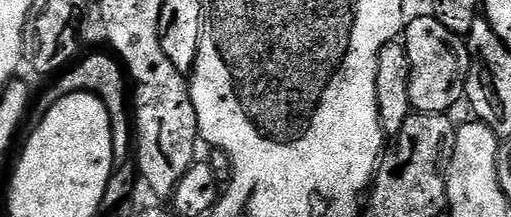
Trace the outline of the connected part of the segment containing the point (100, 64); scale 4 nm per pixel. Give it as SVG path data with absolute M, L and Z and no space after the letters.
M108 52L105 53L93 53L90 57L85 58L82 56L76 63L70 64L64 71L58 72L56 76L50 80L54 81L51 82L38 97L36 94L35 100L32 102L27 114L28 124L30 126L38 125L47 115L47 111L51 111L53 104L67 95L71 95L72 93L94 93L95 96L103 99L103 103L109 109L109 118L111 119L114 138L121 139L121 136L123 136L128 129L130 132L131 101L127 93L125 97L127 73L116 56L110 55Z

